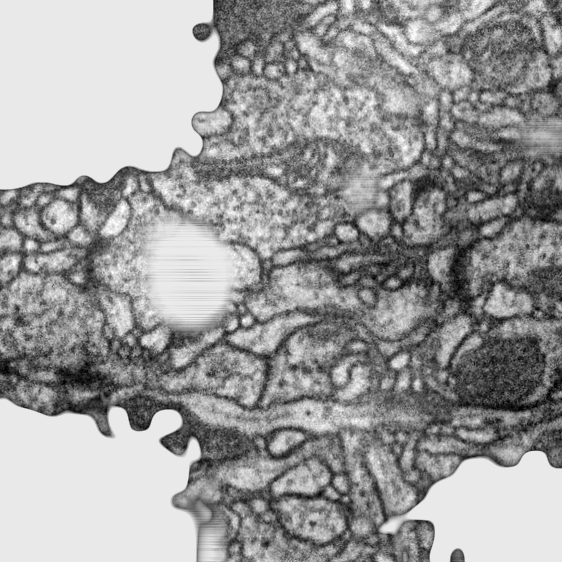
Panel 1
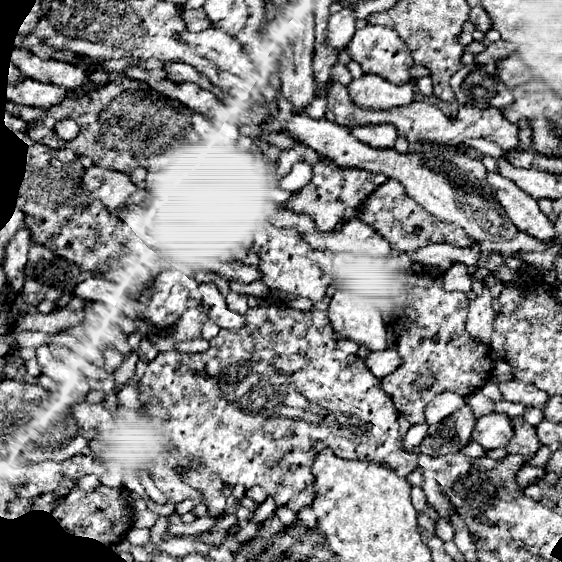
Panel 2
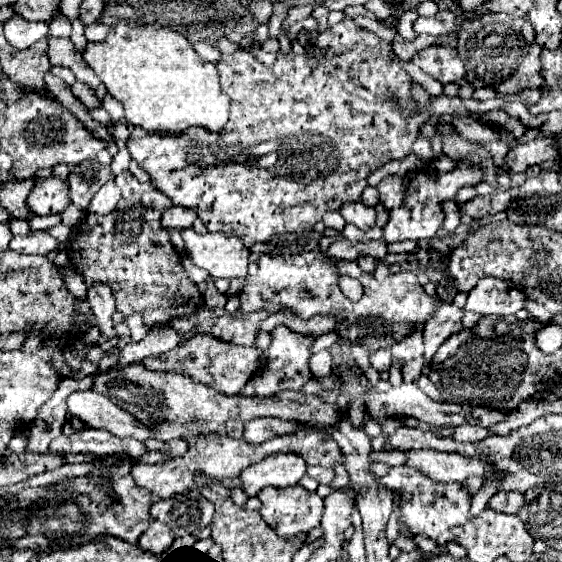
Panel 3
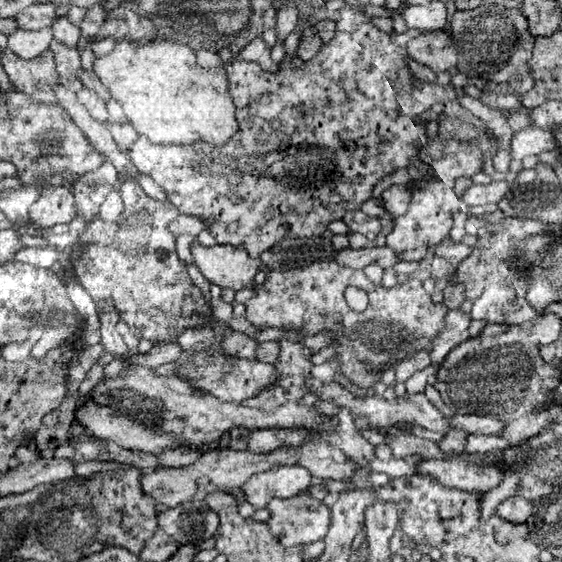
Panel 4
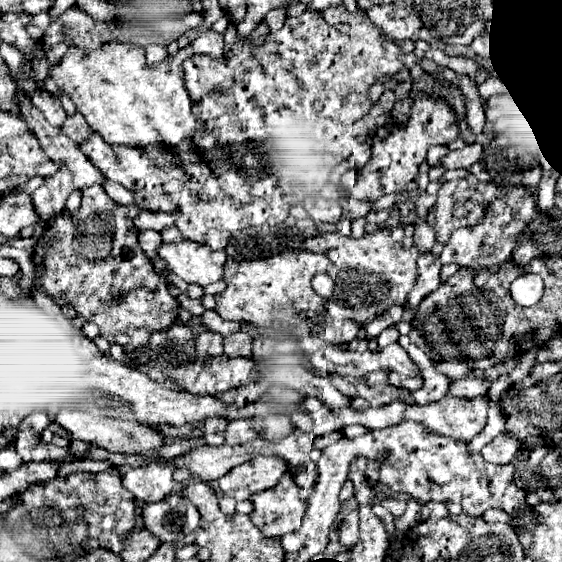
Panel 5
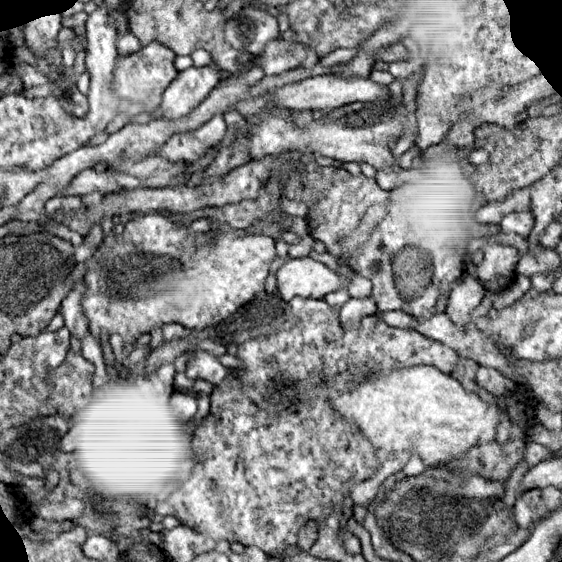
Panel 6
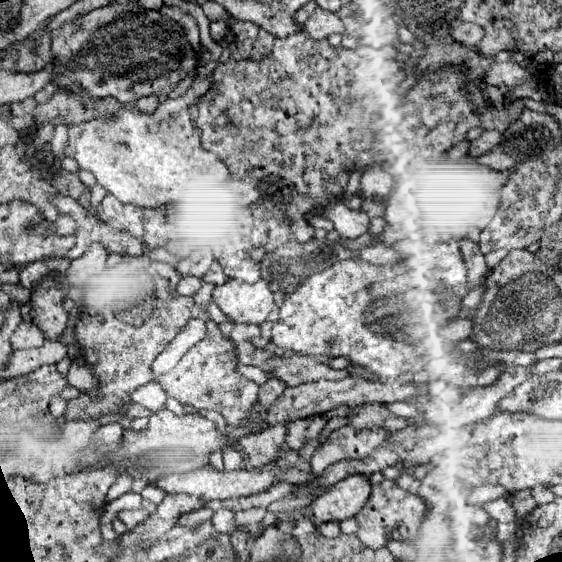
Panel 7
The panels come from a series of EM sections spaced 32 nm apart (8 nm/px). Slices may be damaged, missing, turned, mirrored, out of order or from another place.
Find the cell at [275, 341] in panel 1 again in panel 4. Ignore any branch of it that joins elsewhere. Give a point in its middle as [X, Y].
[238, 344]

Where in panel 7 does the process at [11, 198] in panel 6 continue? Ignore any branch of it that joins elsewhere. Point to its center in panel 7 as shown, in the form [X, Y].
[548, 397]

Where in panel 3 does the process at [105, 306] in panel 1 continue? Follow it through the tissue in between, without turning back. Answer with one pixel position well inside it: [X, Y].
[103, 303]

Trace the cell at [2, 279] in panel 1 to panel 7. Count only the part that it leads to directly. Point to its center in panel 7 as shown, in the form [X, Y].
[26, 337]

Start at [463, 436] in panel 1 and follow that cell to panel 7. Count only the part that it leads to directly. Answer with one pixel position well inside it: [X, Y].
[542, 367]

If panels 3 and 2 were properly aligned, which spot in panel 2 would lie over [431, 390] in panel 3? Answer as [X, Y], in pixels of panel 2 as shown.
[199, 124]

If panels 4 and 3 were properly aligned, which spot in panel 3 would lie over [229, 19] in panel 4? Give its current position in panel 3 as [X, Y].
[224, 9]

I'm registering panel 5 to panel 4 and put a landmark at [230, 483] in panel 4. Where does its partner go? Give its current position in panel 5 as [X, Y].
[209, 476]

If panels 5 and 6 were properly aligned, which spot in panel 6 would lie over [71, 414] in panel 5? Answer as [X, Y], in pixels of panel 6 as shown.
[377, 96]

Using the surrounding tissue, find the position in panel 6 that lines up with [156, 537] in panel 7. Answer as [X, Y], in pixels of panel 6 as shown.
[373, 36]

